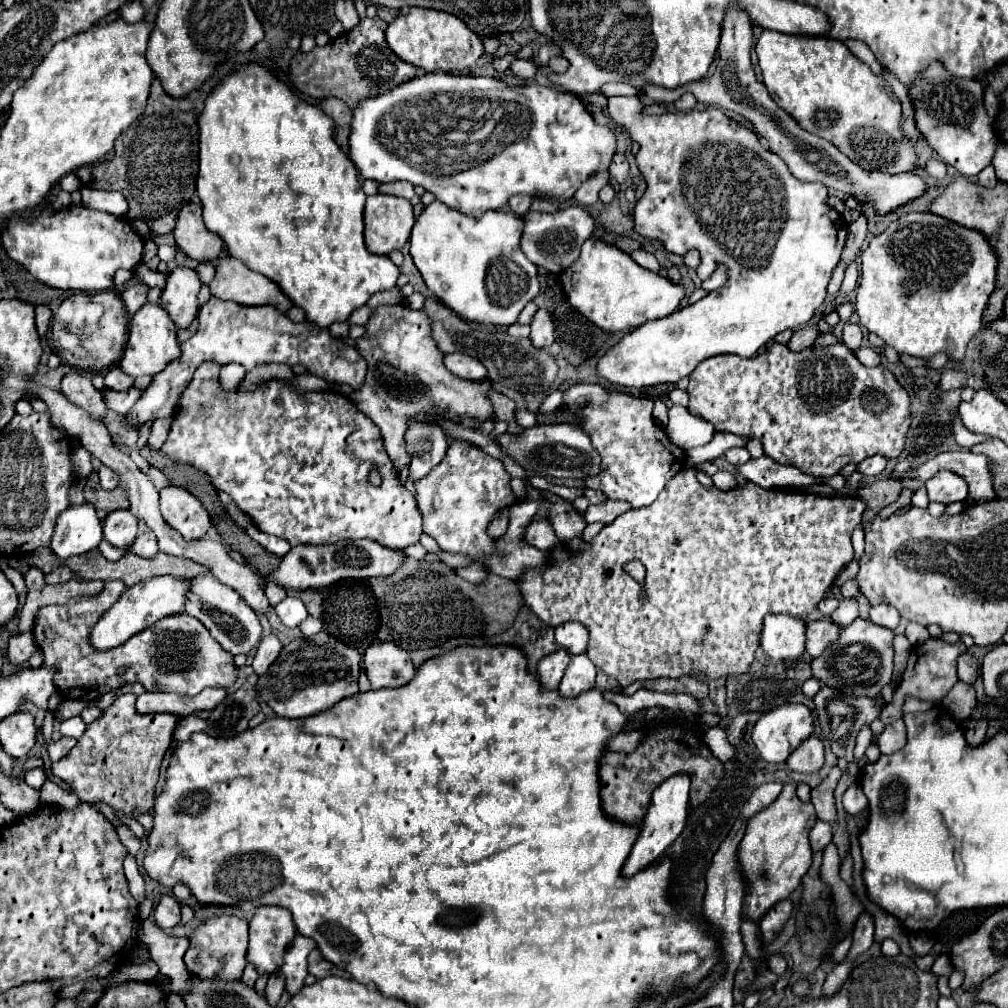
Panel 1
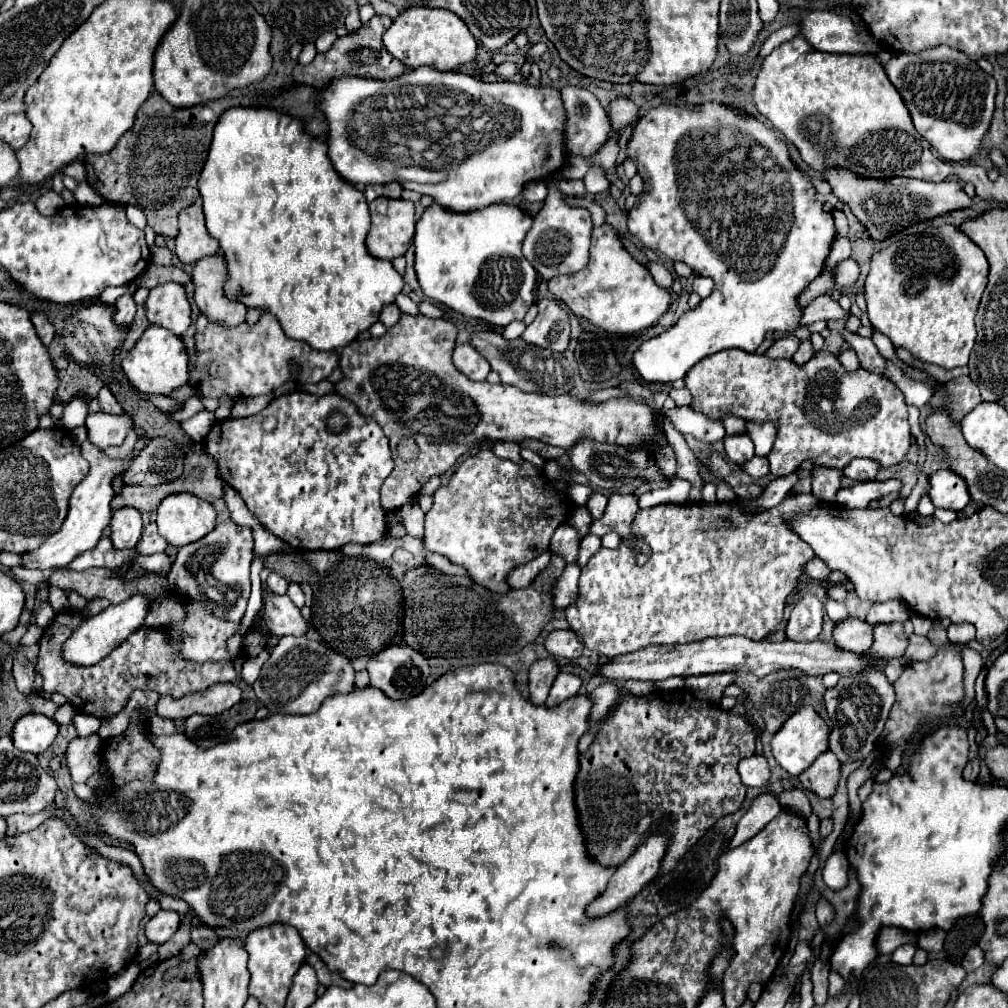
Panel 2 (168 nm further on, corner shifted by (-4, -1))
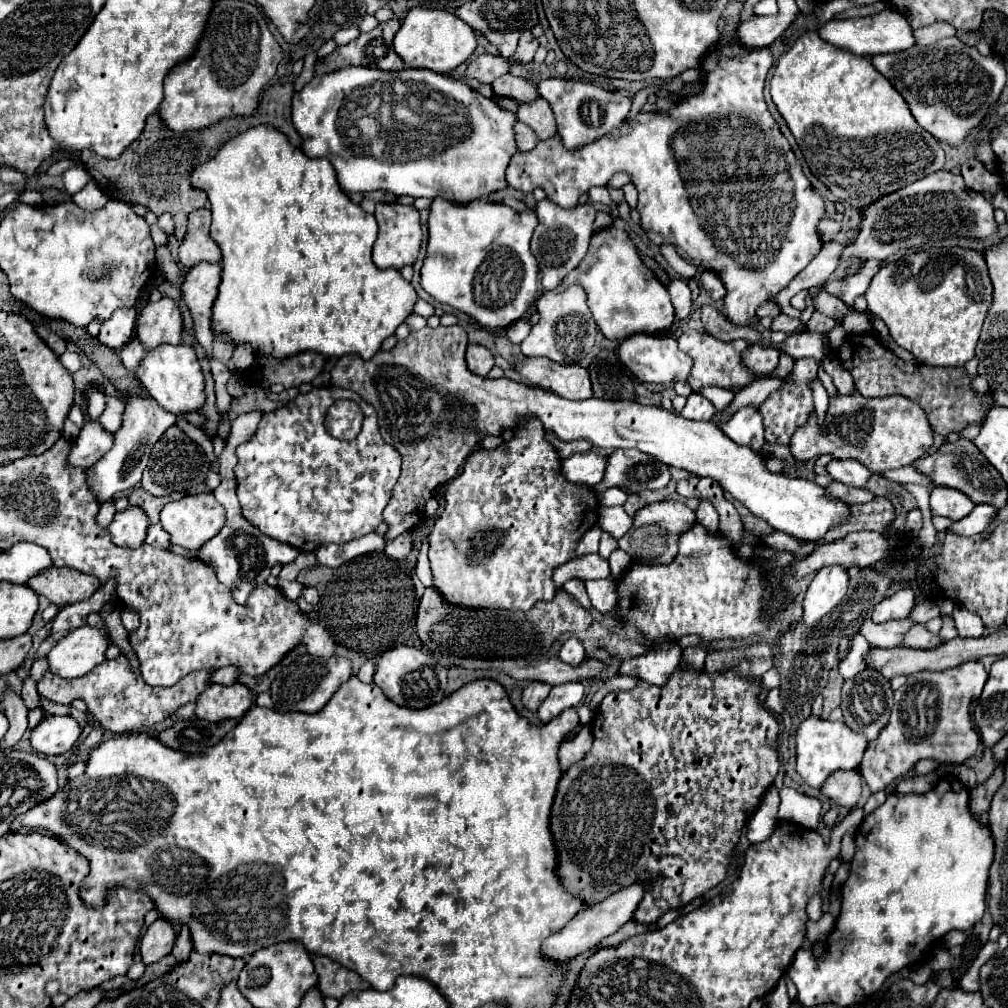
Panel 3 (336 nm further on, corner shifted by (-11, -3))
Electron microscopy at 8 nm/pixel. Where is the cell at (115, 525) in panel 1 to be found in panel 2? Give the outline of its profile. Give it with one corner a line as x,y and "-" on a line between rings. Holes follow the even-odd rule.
118,509
112,513
110,539
116,549
132,549
142,537
142,515
138,509

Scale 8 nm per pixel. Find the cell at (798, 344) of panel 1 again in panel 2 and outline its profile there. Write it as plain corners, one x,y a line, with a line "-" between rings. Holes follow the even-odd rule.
786,335
778,341
774,341
774,345
764,353
766,357
772,357
772,359
792,359
792,355
796,353
798,349
798,339
792,337
792,335

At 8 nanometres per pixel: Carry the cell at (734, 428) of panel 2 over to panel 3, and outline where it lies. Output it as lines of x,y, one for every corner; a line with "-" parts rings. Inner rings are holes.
703,387
703,391
699,391
699,393
703,393
703,397
707,397
717,409
727,407
727,405
733,401
733,397
735,397
733,391
717,389
717,387

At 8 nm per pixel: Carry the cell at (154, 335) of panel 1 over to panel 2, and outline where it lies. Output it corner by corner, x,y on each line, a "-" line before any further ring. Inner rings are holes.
150,325
136,347
128,351
122,359
122,369
134,389
150,395
172,395
172,391
188,383
188,355
180,337
170,333
164,327

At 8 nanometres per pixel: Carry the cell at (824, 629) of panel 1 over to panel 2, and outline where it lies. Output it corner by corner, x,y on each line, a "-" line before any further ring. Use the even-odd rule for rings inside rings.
844,619
834,627
834,643
852,653
866,653
872,647
874,625
862,619

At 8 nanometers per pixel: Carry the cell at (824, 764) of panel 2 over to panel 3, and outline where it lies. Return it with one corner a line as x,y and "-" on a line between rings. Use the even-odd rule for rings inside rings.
849,769
849,771
833,771
827,781
821,785
821,793
829,797
835,805
851,809
859,801
859,773

